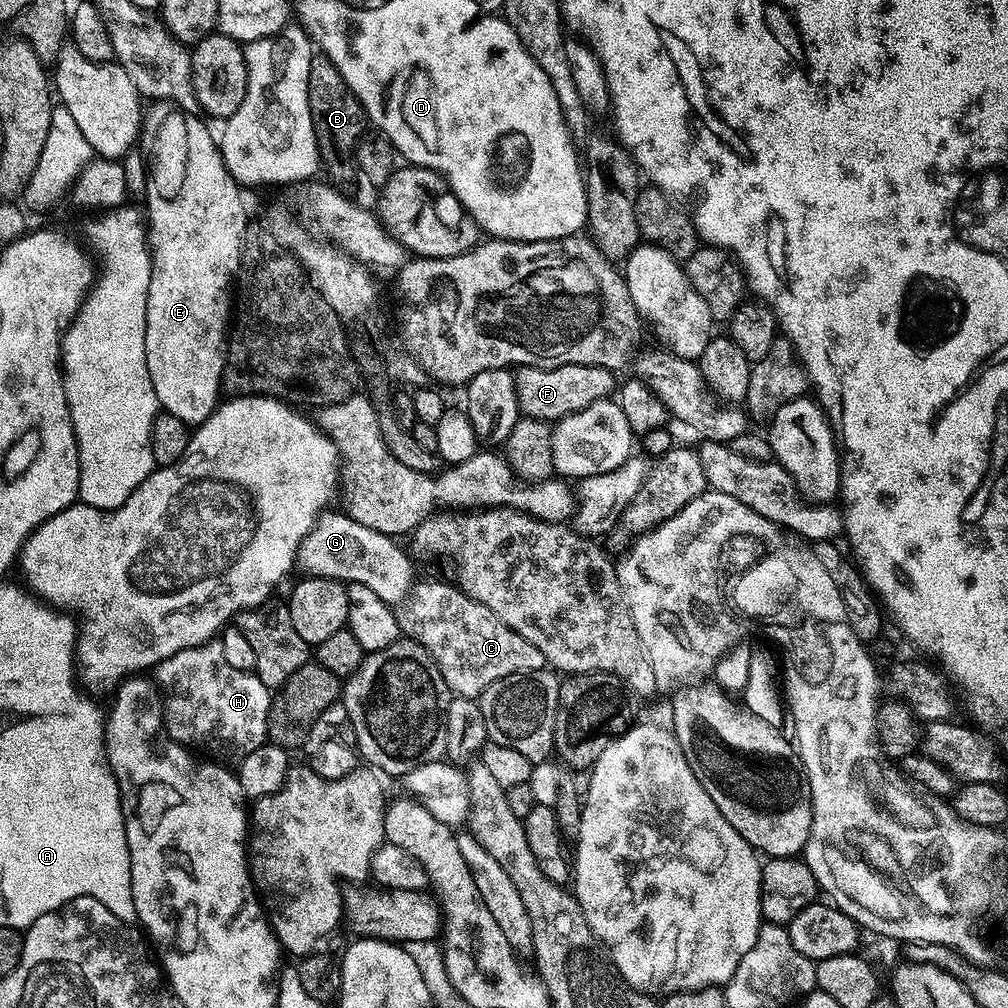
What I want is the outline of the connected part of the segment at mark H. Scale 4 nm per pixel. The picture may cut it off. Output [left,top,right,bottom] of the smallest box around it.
[154,638,273,766]

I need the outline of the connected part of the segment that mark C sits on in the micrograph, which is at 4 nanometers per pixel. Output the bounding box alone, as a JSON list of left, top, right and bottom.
[395,580,546,698]

